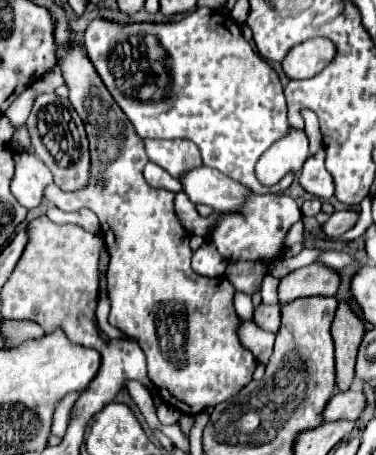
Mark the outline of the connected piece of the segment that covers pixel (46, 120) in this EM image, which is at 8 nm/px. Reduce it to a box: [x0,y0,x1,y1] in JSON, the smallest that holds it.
[28,94,90,190]

